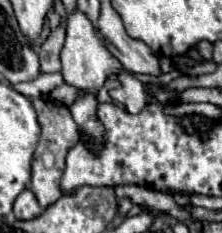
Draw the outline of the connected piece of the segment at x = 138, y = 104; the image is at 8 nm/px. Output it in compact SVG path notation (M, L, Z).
M119 74L119 82L121 82L121 88L109 90L111 98L115 102L123 102L127 112L131 112L131 114L141 112L145 108L145 104L147 104L147 96L145 96L143 84L137 78L129 76L129 74Z

